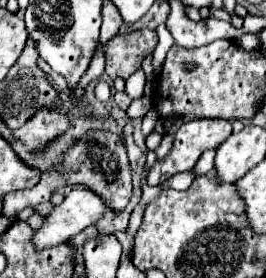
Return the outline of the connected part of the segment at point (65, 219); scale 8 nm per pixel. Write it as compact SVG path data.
M75 188L59 206L53 208L47 222L35 232L33 242L37 250L67 242L73 234L97 224L105 212L107 206L103 206L103 198L99 198L99 194L89 188Z

